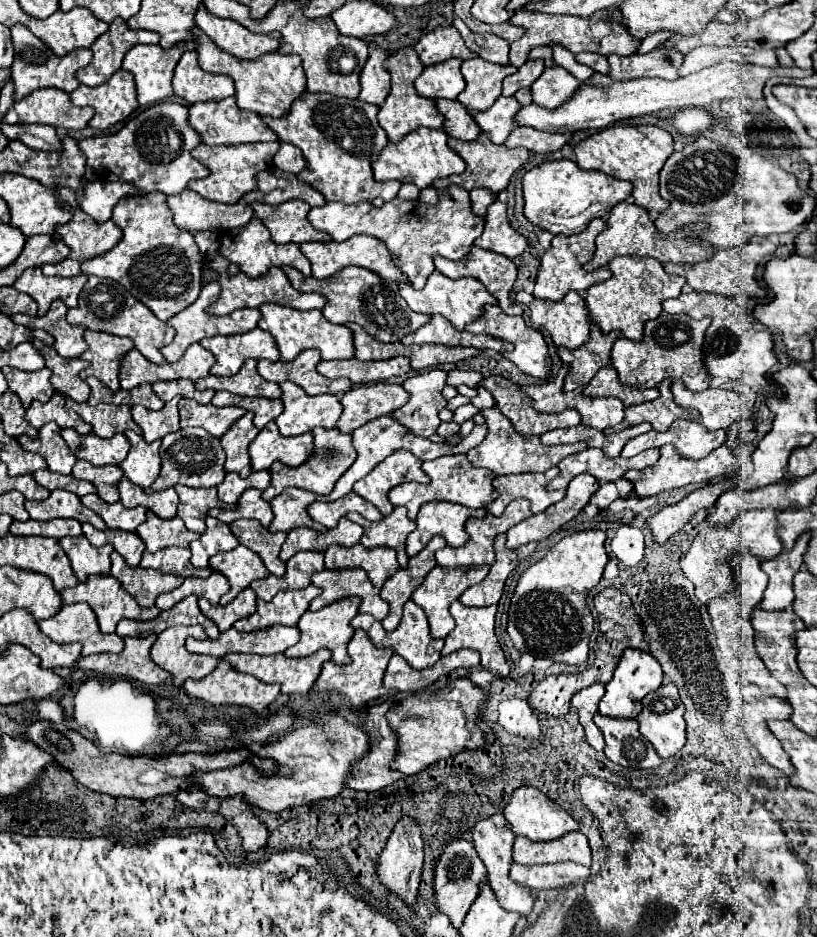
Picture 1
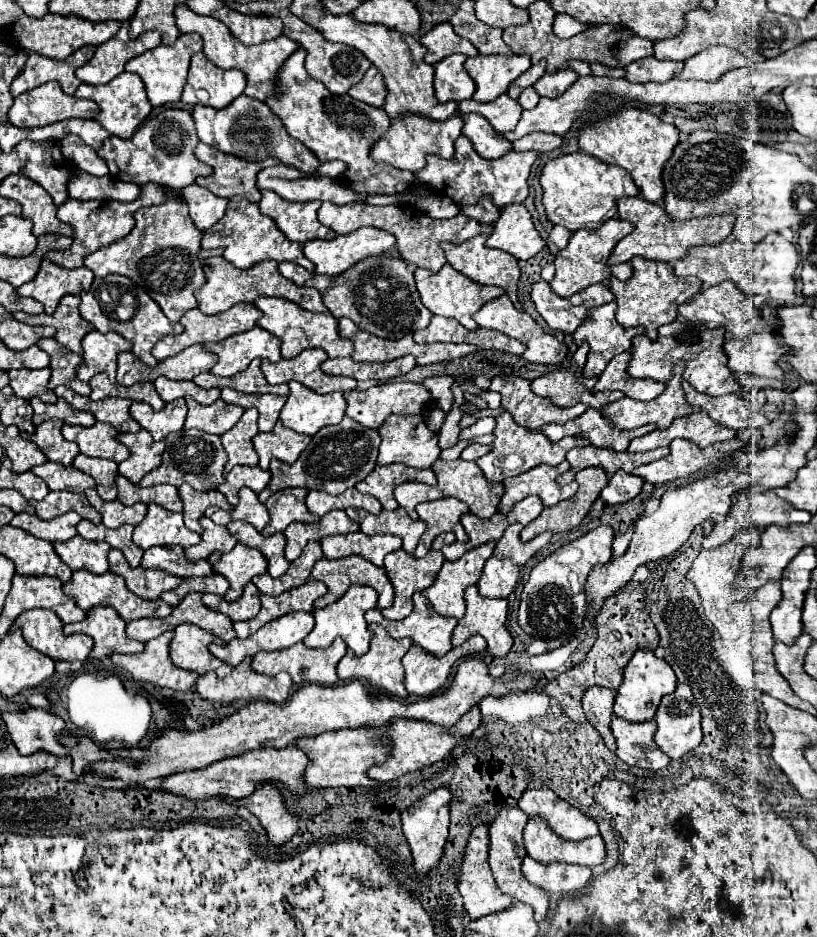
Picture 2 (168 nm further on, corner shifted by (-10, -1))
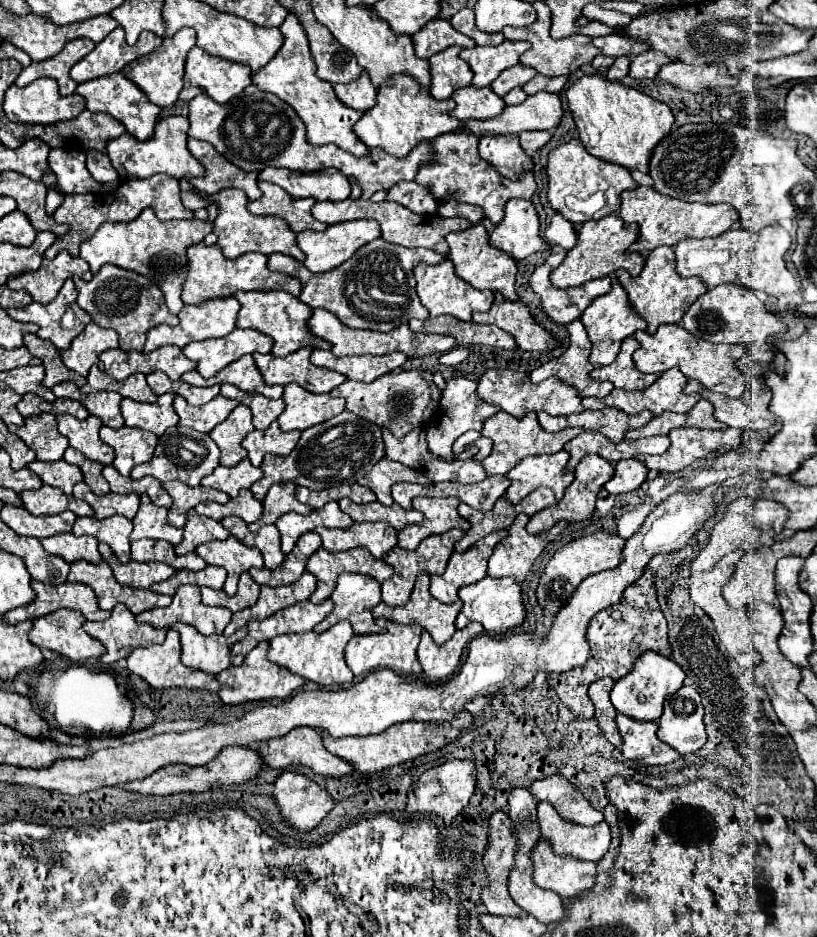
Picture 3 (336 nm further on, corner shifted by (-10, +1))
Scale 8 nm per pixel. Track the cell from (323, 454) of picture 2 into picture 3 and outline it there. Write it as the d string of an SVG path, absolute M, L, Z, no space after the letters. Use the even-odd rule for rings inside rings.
M344 410L340 416L304 430L298 446L288 456L266 454L260 466L264 470L264 478L256 482L250 490L256 500L262 500L270 490L270 486L276 482L294 482L298 486L306 486L312 490L356 484L382 458L384 458L384 444L380 426L366 422L360 416Z

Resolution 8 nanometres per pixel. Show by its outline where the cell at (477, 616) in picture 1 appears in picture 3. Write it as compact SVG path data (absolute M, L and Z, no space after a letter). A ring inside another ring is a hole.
M482 578L476 584L464 586L458 592L462 600L462 612L456 618L456 630L464 628L470 622L480 622L484 630L492 636L506 634L508 630L520 626L524 622L524 606L522 606L522 594L520 594L520 584L514 578L506 578L506 584L500 578Z

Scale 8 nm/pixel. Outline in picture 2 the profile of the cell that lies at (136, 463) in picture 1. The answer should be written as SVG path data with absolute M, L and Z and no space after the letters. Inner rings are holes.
M138 430L134 434L120 432L118 442L122 442L130 450L128 460L118 464L118 472L122 476L126 476L132 484L138 484L144 474L148 474L160 466L164 442L152 440L148 430Z

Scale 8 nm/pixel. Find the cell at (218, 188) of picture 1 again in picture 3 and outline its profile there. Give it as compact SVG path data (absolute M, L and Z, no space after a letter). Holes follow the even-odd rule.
M188 140L188 150L204 164L206 174L200 178L190 178L190 182L204 194L214 196L224 188L240 188L250 200L260 198L258 172L244 172L232 162L228 162L212 144L202 140Z

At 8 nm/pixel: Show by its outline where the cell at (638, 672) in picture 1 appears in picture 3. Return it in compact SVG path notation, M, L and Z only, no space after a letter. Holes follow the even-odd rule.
M644 652L634 664L634 670L614 684L610 698L620 714L626 714L634 720L658 720L666 696L676 692L682 686L684 678L686 678L684 670L674 660L664 658L656 652Z

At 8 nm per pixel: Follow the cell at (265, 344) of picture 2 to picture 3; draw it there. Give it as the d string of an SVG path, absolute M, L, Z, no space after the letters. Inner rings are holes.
M234 330L224 338L190 342L188 346L184 346L184 354L190 360L198 362L196 370L204 378L212 378L222 368L236 362L244 354L252 354L252 352L268 354L272 346L274 346L272 338L268 338L258 330Z

